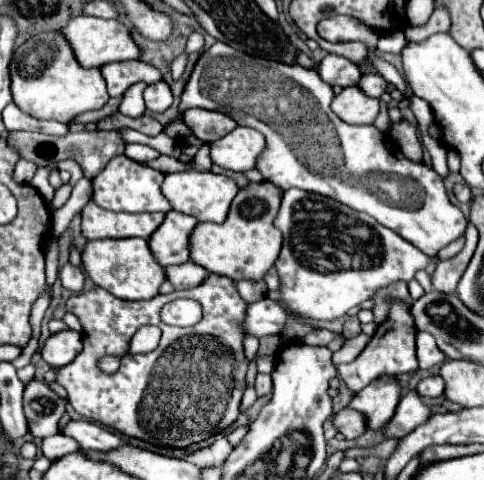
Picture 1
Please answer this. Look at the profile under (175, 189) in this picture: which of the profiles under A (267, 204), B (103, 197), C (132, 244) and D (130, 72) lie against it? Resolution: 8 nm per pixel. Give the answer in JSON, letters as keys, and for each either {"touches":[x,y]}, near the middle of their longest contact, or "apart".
{"A":{"touches":[227,213]},"B":{"touches":[164,194]},"C":"apart","D":"apart"}

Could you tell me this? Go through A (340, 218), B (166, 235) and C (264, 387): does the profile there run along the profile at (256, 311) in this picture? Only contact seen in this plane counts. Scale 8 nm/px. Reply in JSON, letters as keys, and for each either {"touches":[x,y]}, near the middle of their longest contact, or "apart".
{"A":{"touches":[273,300]},"B":"apart","C":"apart"}

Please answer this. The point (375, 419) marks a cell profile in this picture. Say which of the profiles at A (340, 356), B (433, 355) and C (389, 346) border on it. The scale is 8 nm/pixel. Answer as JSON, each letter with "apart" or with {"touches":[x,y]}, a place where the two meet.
{"A":"apart","B":"apart","C":{"touches":[372,381]}}

